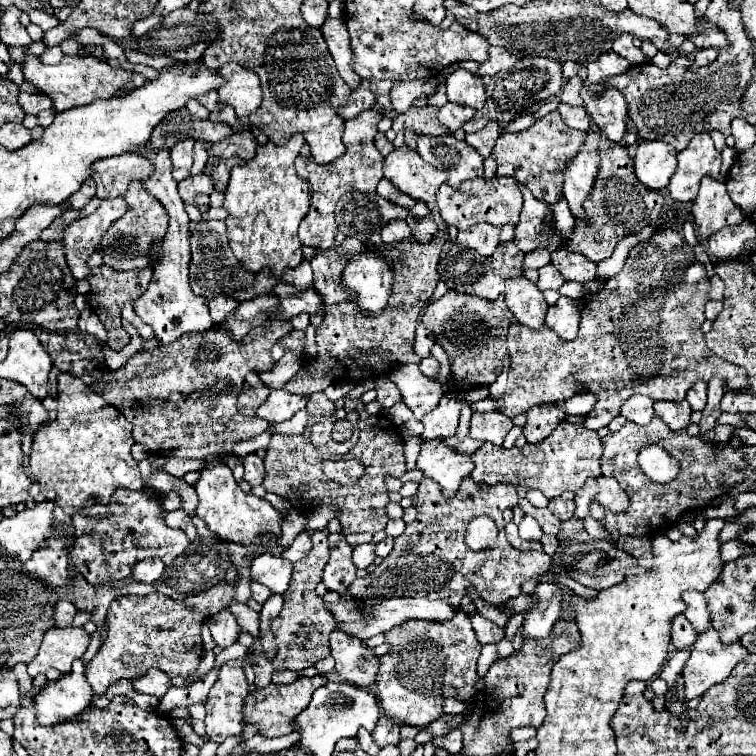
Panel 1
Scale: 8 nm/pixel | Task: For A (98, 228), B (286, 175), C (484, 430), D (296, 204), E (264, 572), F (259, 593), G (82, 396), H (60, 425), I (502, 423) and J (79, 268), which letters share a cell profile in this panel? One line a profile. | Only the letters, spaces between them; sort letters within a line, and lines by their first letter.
A J
B D
C I
E
F
G H

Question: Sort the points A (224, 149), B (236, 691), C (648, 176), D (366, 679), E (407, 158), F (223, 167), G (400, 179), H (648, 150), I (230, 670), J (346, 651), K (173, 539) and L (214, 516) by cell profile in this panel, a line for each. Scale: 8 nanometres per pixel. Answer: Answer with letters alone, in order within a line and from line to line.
A
B I
C H
D J
E G
F
K
L

